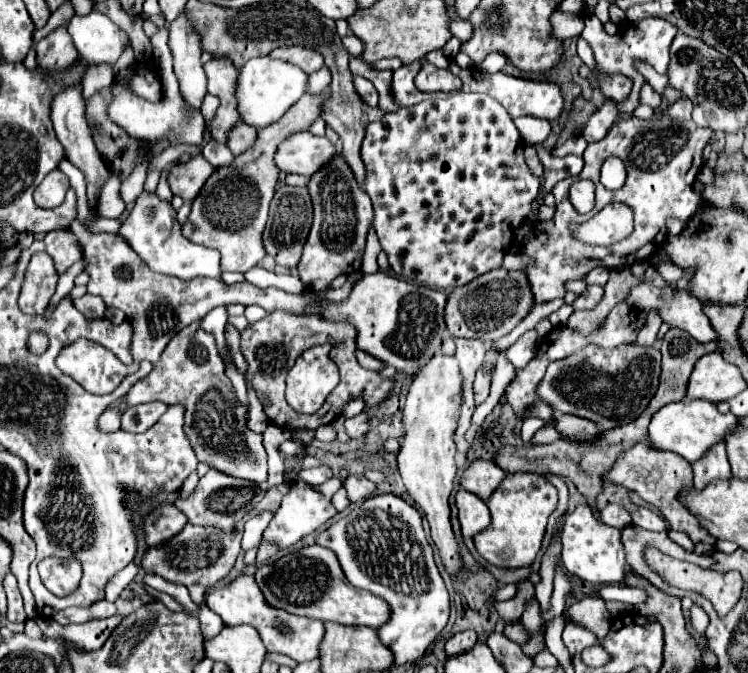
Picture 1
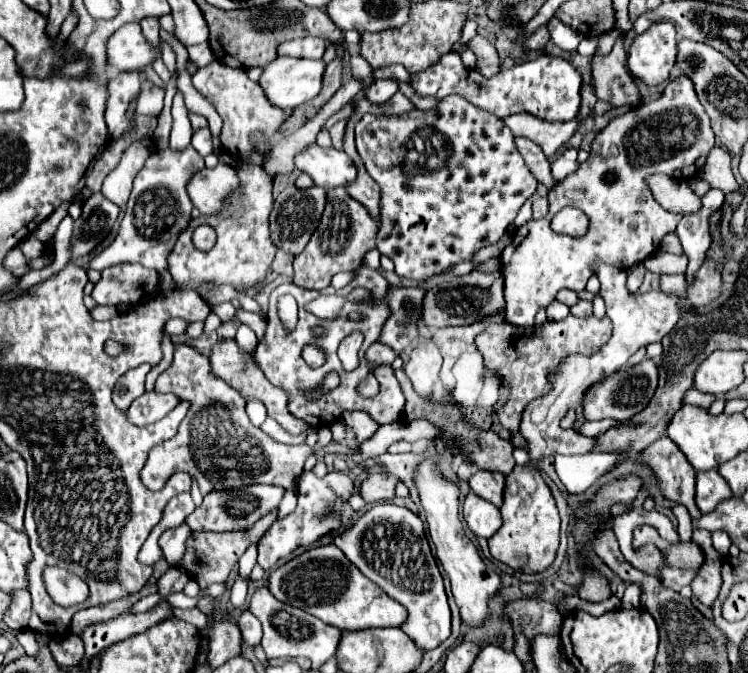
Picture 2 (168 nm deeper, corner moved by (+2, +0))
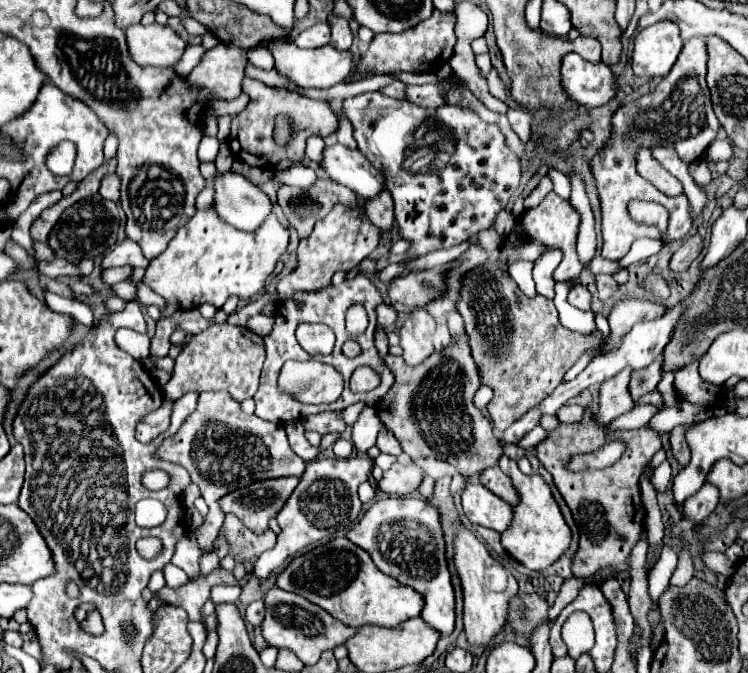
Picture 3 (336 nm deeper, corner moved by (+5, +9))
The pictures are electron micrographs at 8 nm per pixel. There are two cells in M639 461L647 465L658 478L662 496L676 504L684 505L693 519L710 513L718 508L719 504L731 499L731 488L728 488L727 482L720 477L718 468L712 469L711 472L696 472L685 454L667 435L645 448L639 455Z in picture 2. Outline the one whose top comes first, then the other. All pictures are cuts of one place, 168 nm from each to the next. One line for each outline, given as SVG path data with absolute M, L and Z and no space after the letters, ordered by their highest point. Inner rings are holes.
M663 435L658 441L654 441L649 447L645 448L639 455L639 461L647 465L658 478L658 485L662 496L667 500L682 504L691 514L691 517L699 518L702 516L695 502L696 496L696 471L692 467L685 454L677 447L676 443L667 435Z
M718 468L711 472L696 472L696 496L695 502L701 514L710 513L719 504L730 500L732 496L731 488L727 482L720 477Z

